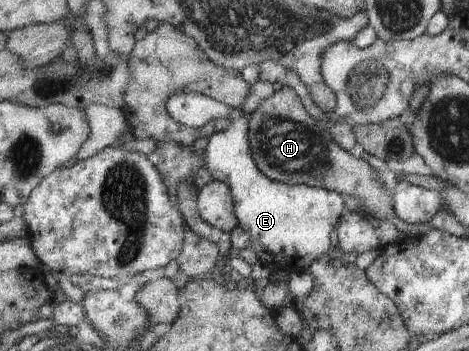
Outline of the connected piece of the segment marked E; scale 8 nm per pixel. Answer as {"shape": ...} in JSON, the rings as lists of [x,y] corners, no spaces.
{"shape":[[[185,91],[175,93],[171,101],[167,101],[167,111],[174,121],[190,127],[201,127],[210,119],[229,119],[229,129],[207,139],[204,154],[205,167],[213,179],[231,186],[235,213],[240,221],[237,230],[231,233],[235,252],[247,246],[254,249],[263,266],[291,273],[307,272],[320,257],[334,253],[331,235],[346,212],[344,195],[307,184],[289,185],[267,177],[252,156],[251,114],[244,113],[241,107],[229,107],[201,93]]]}

